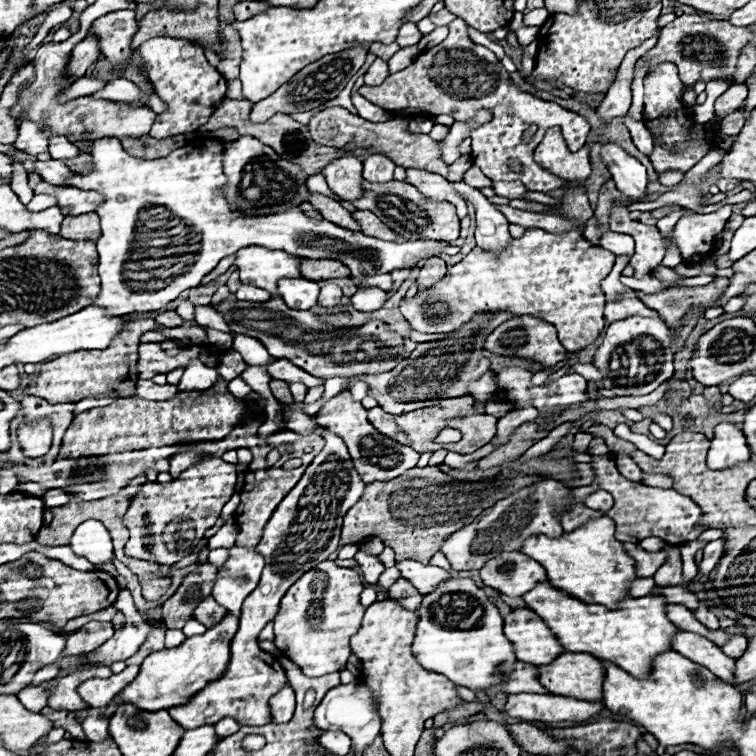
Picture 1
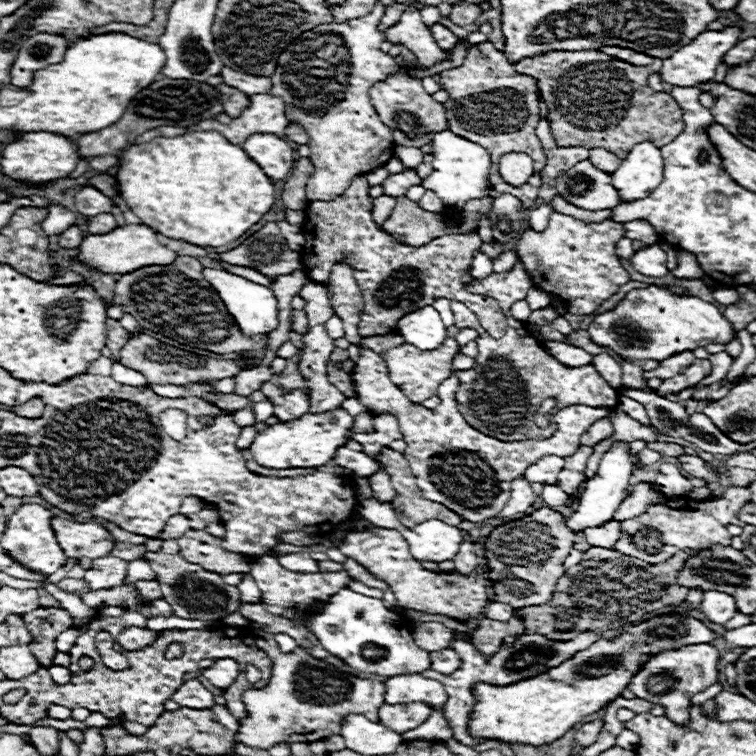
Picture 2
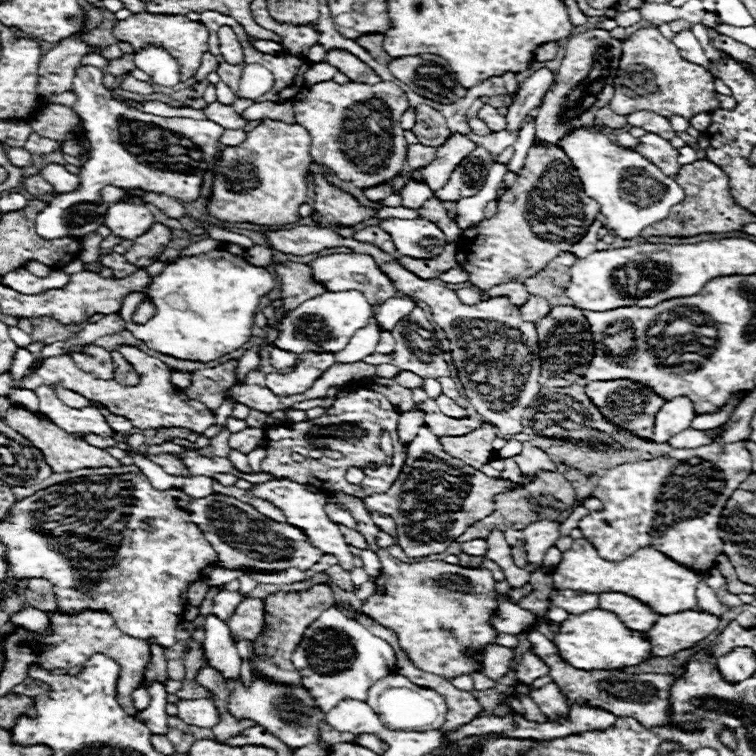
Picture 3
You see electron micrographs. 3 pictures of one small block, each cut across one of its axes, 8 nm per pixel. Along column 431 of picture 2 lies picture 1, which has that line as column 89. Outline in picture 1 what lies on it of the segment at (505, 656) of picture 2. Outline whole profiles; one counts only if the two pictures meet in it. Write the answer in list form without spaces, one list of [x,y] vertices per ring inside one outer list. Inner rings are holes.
[[[100,666],[100,668],[90,668],[90,670],[82,670],[82,672],[58,678],[56,686],[50,692],[48,706],[54,708],[54,710],[78,712],[78,710],[82,710],[86,706],[84,700],[76,694],[76,688],[80,686],[80,682],[84,682],[88,678],[108,678],[108,676],[112,676],[110,668],[108,666]]]

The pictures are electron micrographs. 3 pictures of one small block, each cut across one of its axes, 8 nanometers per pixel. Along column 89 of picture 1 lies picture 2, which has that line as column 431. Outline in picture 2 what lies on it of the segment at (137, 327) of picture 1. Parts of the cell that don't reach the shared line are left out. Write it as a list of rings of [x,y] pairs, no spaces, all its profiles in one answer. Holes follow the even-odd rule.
[[[446,338],[444,340],[444,346],[440,346],[436,350],[416,350],[416,346],[402,344],[402,346],[396,346],[396,348],[386,350],[382,354],[382,358],[386,360],[386,366],[388,366],[388,372],[390,372],[390,380],[396,386],[400,386],[400,390],[412,402],[422,404],[426,398],[436,396],[436,390],[442,384],[442,380],[446,380],[450,376],[452,358],[454,358],[456,352],[458,352],[456,340],[454,338]]]

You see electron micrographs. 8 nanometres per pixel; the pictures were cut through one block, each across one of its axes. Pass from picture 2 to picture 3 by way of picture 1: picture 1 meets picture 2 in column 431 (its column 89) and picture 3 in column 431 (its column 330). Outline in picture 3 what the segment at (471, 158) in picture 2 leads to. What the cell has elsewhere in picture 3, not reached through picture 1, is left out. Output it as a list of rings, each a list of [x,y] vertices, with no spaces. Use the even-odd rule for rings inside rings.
[[[388,218],[378,224],[382,230],[388,230],[388,234],[394,240],[394,246],[400,256],[410,258],[436,258],[442,250],[434,250],[434,246],[444,246],[444,234],[428,220],[400,220],[400,218]]]

